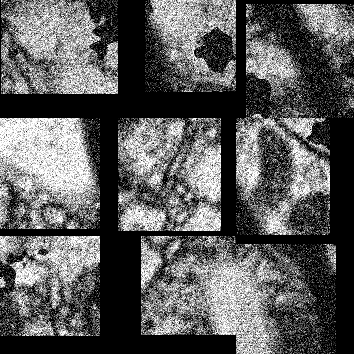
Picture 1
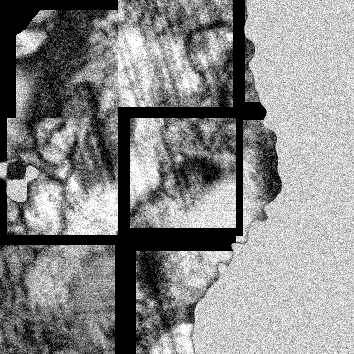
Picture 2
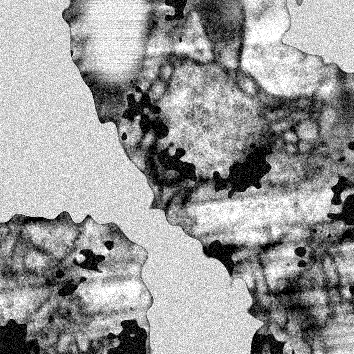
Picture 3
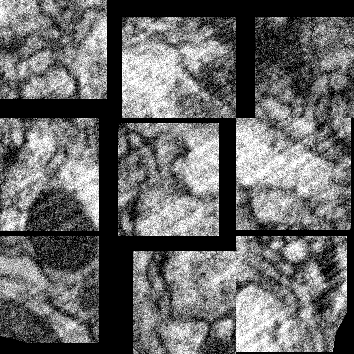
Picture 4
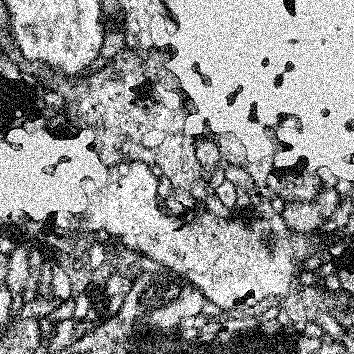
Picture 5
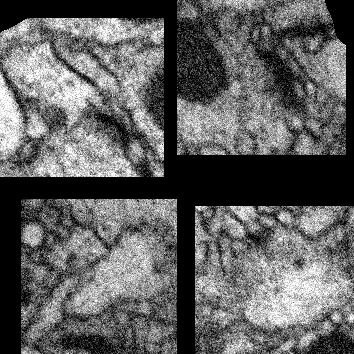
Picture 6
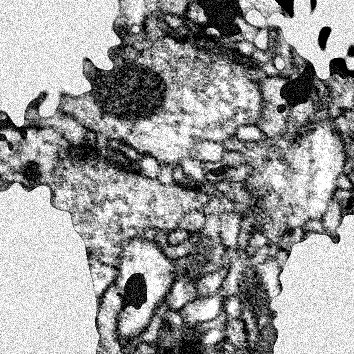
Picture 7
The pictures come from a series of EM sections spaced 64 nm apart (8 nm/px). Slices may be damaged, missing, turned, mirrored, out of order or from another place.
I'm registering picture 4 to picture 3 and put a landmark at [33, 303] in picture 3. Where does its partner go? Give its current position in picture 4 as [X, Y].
[45, 21]

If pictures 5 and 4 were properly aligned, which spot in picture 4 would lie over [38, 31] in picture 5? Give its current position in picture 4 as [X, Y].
[270, 343]

